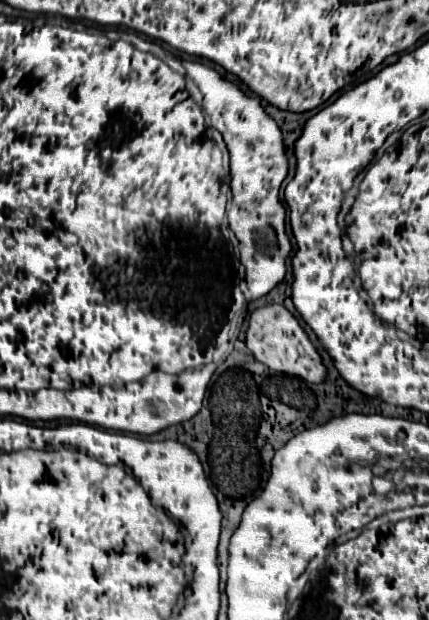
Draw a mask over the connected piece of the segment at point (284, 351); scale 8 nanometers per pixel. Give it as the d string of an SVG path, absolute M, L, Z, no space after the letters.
M283 304L261 306L251 314L247 330L247 348L253 352L255 360L267 364L277 372L299 376L311 384L323 384L327 380L327 368L321 360L321 354L317 352L307 332L301 328L299 320Z

